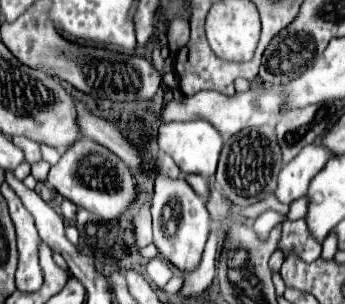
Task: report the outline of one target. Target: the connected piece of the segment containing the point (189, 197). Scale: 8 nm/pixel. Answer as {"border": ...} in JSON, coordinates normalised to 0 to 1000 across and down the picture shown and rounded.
{"border":[[[461,579],[449,599],[443,645],[443,730],[449,730],[449,789],[461,836],[490,855],[525,895],[559,895],[606,776],[606,697],[594,684],[594,658],[577,651],[559,618],[530,592],[496,592],[484,579]]]}

